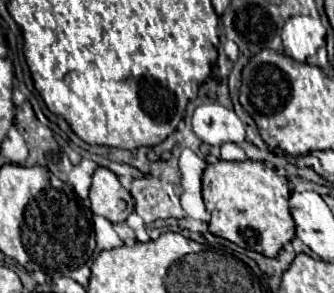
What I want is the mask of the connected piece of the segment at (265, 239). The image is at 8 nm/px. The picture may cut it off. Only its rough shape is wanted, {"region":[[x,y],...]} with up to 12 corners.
{"region":[[264,162],[202,176],[210,232],[276,256],[294,238],[288,180]]}

